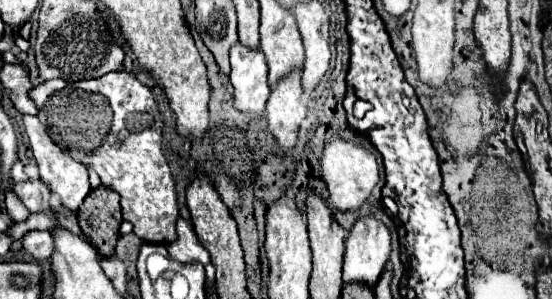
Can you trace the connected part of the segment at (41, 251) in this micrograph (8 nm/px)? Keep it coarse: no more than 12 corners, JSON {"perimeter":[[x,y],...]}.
{"perimeter":[[26,232],[22,248],[36,260],[50,258],[50,232]]}

